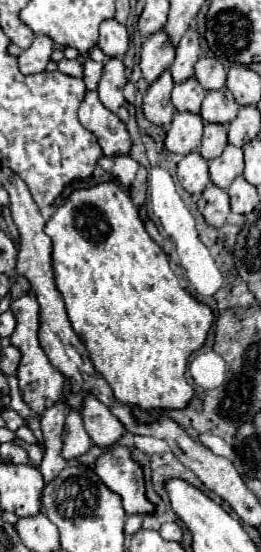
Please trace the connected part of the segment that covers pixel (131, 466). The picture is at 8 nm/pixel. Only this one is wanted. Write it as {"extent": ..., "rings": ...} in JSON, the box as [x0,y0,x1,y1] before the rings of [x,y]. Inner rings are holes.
{"extent":[93,444,155,516],"rings":[[[119,444],[111,446],[95,460],[93,470],[111,492],[121,496],[127,514],[145,516],[155,510],[155,504],[151,504],[145,494],[143,468],[133,460],[129,448]]]}

